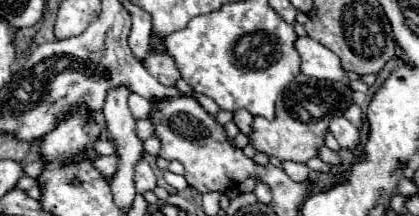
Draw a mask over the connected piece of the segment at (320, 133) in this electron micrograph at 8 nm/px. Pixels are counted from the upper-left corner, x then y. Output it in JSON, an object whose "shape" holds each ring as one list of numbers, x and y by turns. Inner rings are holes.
{"shape":[[299,74,289,88,285,88,277,100,277,116,267,122,265,118,255,118,253,134,249,136,251,144,269,156,277,156,281,162,307,162,309,158,319,154,319,148,325,144,325,136,329,132,329,122,335,116,341,116,345,108,353,104,353,90,349,88,349,80,329,82,309,78],[317,102,317,104,313,104]]}

